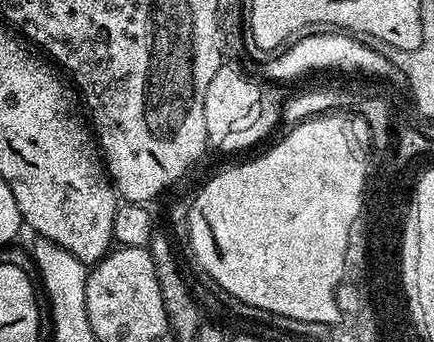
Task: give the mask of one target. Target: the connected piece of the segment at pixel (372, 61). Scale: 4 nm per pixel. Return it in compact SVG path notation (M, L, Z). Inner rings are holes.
M312 32L309 34L303 35L304 38L299 37L288 47L269 57L272 59L264 66L264 72L269 77L267 78L269 81L292 82L292 74L296 72L302 72L306 76L316 70L335 72L339 66L342 66L342 68L360 68L360 70L384 74L386 82L392 86L398 82L401 83L401 74L394 68L389 55L381 49L344 32ZM309 34L312 35L308 36Z

